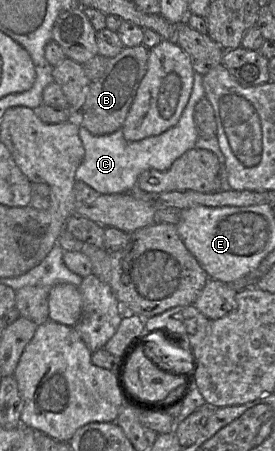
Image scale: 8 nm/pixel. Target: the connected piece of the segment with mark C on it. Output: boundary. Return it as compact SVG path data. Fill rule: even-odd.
M195 71L192 93L178 123L159 135L138 141L127 141L121 129L111 134L94 135L80 126L79 137L84 146L85 155L76 170L75 179L88 184L99 194L118 194L134 190L139 175L146 170L169 169L177 158L195 147L199 135L194 123L194 109L203 97L205 97L203 75Z

